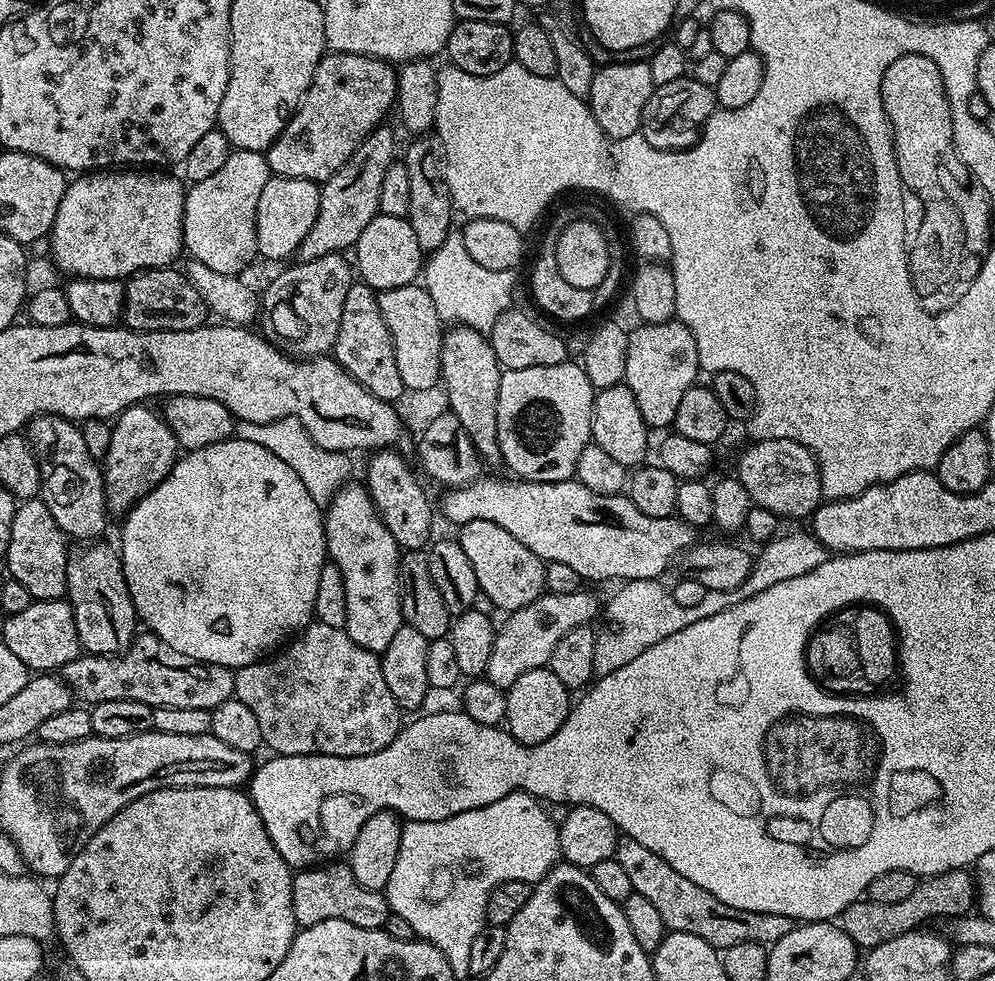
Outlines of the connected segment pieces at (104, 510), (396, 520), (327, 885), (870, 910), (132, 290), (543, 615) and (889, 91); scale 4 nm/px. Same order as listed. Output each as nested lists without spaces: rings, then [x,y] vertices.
[[[36,416],[29,422],[26,429],[26,435],[30,443],[32,444],[32,449],[36,455],[36,461],[40,467],[40,495],[39,499],[44,501],[46,510],[50,510],[50,514],[54,514],[54,522],[58,522],[58,526],[64,531],[65,537],[72,542],[96,542],[101,539],[100,536],[104,532],[104,527],[108,524],[108,515],[110,515],[110,509],[104,500],[104,473],[102,471],[101,465],[98,460],[91,456],[89,447],[86,446],[85,439],[80,433],[80,428],[77,427],[75,423],[71,420],[64,420],[61,416]]]
[[[376,450],[369,456],[372,457],[368,460],[368,480],[366,479],[366,487],[370,498],[374,502],[374,506],[378,510],[378,514],[382,518],[382,522],[386,526],[386,530],[390,530],[390,535],[394,538],[394,542],[402,550],[419,552],[427,549],[430,541],[433,539],[432,508],[434,512],[434,504],[428,501],[428,496],[424,493],[423,486],[420,485],[421,477],[419,475],[416,477],[412,473],[411,466],[396,453],[396,450]]]
[[[325,862],[297,871],[292,878],[292,905],[300,928],[326,922],[326,918],[342,918],[342,922],[354,922],[354,926],[383,929],[390,915],[387,896],[383,892],[366,890],[344,862]]]
[[[955,868],[937,876],[923,877],[917,883],[914,894],[908,895],[902,902],[874,902],[867,898],[855,900],[853,904],[846,906],[846,910],[838,918],[838,923],[842,930],[846,930],[846,934],[850,934],[850,938],[856,944],[857,949],[867,950],[874,946],[882,946],[882,942],[890,942],[890,938],[899,938],[901,934],[923,929],[927,925],[924,924],[927,920],[936,920],[939,916],[944,916],[943,918],[955,918],[969,915],[973,911],[976,899],[977,885],[974,883],[973,873],[968,868]]]
[[[176,266],[148,268],[127,278],[124,286],[122,324],[136,332],[173,332],[204,327],[210,313],[202,294]]]
[[[587,590],[574,594],[554,594],[545,591],[530,606],[522,606],[518,610],[507,613],[503,617],[504,625],[499,625],[494,638],[494,654],[490,654],[490,662],[486,666],[484,676],[494,686],[507,689],[522,678],[522,674],[530,674],[530,670],[538,670],[547,665],[550,654],[554,654],[554,646],[562,642],[570,630],[591,625],[595,616],[602,612],[602,604],[596,601],[596,596]]]
[[[906,54],[902,58],[894,58],[890,66],[886,66],[886,74],[882,74],[882,106],[886,110],[886,118],[892,126],[892,145],[896,147],[896,165],[903,169],[904,179],[915,188],[924,188],[932,180],[932,164],[934,164],[934,152],[938,152],[940,138],[955,134],[952,111],[948,101],[948,91],[942,78],[942,70],[930,58],[922,54]]]

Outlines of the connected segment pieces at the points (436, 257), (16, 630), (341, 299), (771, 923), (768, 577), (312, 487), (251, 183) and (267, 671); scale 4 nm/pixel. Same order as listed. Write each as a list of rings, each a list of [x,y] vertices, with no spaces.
[[[451,234],[431,252],[422,269],[422,287],[434,298],[441,321],[452,326],[473,328],[487,333],[507,308],[513,307],[512,272],[495,272],[477,268],[474,258],[466,254],[463,235]]]
[[[67,599],[33,600],[30,606],[26,606],[26,610],[18,610],[18,614],[7,617],[3,622],[2,643],[21,662],[26,662],[33,673],[55,673],[82,655],[78,626],[74,626],[74,610]]]
[[[341,253],[326,254],[322,258],[314,258],[310,262],[293,263],[293,268],[288,268],[285,272],[280,272],[268,284],[268,289],[262,292],[262,307],[258,317],[259,323],[264,323],[262,327],[263,335],[271,342],[271,344],[279,345],[283,351],[287,352],[293,358],[307,358],[309,356],[323,356],[331,353],[336,347],[336,339],[338,338],[338,325],[342,323],[342,306],[346,302],[346,290],[350,290],[350,286],[354,282],[354,268],[351,263],[344,261],[345,257]]]
[[[621,835],[616,841],[615,860],[622,865],[622,870],[630,877],[630,886],[634,892],[642,894],[658,909],[665,929],[668,932],[694,934],[702,938],[717,950],[730,946],[738,946],[738,942],[758,942],[771,946],[778,942],[778,938],[786,938],[790,930],[794,930],[797,921],[786,918],[782,914],[762,914],[750,910],[734,910],[734,906],[726,906],[726,902],[718,902],[714,894],[702,890],[695,882],[690,882],[683,874],[678,874],[666,858],[658,858],[654,850],[646,850],[642,842],[634,842],[634,838]]]
[[[807,531],[796,532],[793,536],[781,535],[773,538],[759,549],[750,574],[742,586],[734,590],[714,590],[698,602],[698,606],[678,606],[674,602],[671,591],[660,585],[659,579],[629,580],[621,583],[620,588],[612,596],[612,601],[603,609],[603,619],[608,619],[608,625],[599,629],[594,646],[594,670],[596,676],[614,674],[626,662],[634,662],[642,650],[654,646],[654,642],[662,642],[662,638],[670,638],[670,634],[678,634],[678,630],[686,630],[694,622],[702,622],[702,618],[710,618],[714,614],[722,614],[730,606],[742,602],[746,598],[754,598],[754,594],[762,594],[762,590],[770,590],[778,582],[786,582],[786,578],[799,578],[801,574],[810,574],[814,566],[822,566],[822,562],[830,559],[830,553],[816,537]]]
[[[287,416],[278,418],[274,422],[258,422],[257,424],[242,420],[235,425],[234,436],[237,440],[258,442],[258,446],[266,446],[270,454],[278,454],[278,458],[282,458],[282,462],[286,462],[286,466],[290,466],[294,474],[298,474],[298,478],[302,478],[306,490],[310,490],[310,498],[314,498],[314,502],[318,502],[321,506],[331,504],[341,488],[349,483],[351,476],[348,475],[352,472],[352,464],[348,460],[351,459],[345,453],[326,450],[318,446],[318,442],[310,438],[306,426],[302,426],[298,418]]]
[[[233,149],[224,166],[209,178],[195,181],[185,193],[183,208],[182,240],[191,259],[202,262],[222,274],[241,275],[257,259],[256,218],[259,195],[269,181],[271,172],[267,157],[258,151]]]
[[[319,622],[309,623],[284,650],[281,656],[273,655],[235,669],[234,678],[235,699],[246,702],[246,707],[258,717],[265,745],[269,749],[272,747],[275,755],[365,756],[394,742],[402,727],[402,709],[394,702],[386,678],[382,678],[377,653],[358,646],[358,642],[351,640],[343,628]]]

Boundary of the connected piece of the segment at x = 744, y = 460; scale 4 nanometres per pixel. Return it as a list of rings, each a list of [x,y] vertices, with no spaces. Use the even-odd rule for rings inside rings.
[[[790,438],[757,440],[749,445],[741,454],[734,475],[746,486],[746,494],[750,494],[753,505],[770,510],[785,521],[811,517],[824,495],[815,454],[798,442],[790,442]]]

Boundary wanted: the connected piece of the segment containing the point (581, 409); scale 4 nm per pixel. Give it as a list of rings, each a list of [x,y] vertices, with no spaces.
[[[565,362],[558,366],[526,366],[526,370],[504,370],[500,374],[498,386],[498,446],[503,467],[508,467],[513,477],[521,480],[533,480],[534,482],[562,482],[571,480],[576,475],[578,457],[582,450],[586,450],[592,438],[592,407],[597,389],[592,387],[590,378],[586,378],[583,367],[576,362]]]

